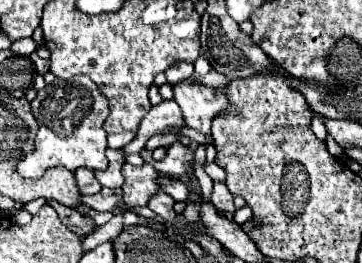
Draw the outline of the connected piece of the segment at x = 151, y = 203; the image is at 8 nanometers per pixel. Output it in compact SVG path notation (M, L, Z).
M158 190L156 194L152 194L152 200L148 200L148 208L152 212L156 212L164 222L172 224L174 218L176 218L176 212L174 212L174 200L164 194L162 190Z

